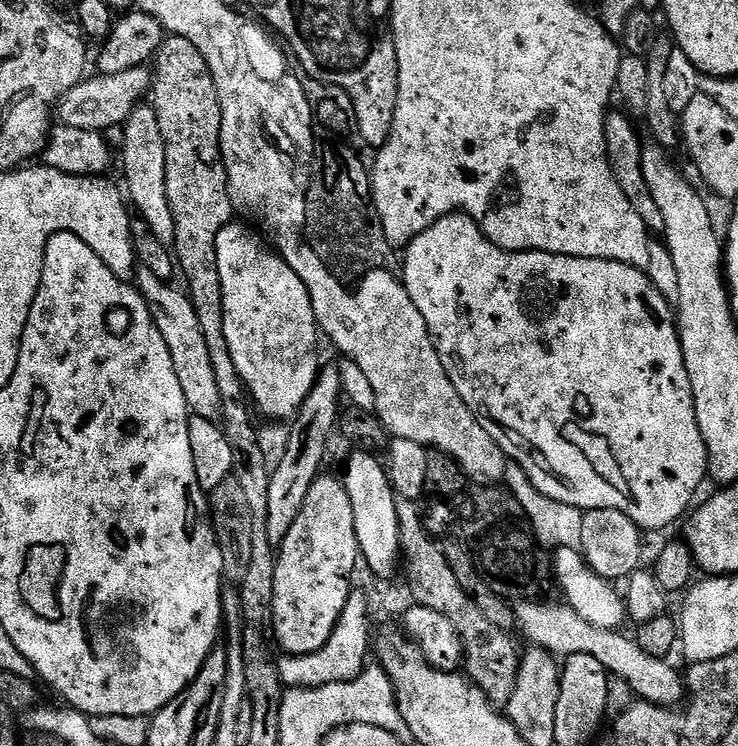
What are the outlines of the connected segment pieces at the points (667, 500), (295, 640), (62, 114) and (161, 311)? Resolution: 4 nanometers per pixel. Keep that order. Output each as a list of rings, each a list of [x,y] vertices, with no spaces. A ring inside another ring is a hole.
[[[453,212],[450,216],[444,216],[434,226],[430,226],[422,234],[415,236],[408,243],[406,251],[402,256],[402,283],[405,290],[410,294],[414,306],[426,318],[428,329],[432,332],[432,338],[436,341],[436,349],[442,358],[442,366],[448,371],[448,376],[455,380],[456,388],[460,391],[460,396],[467,402],[468,407],[473,412],[479,414],[486,421],[486,427],[496,439],[506,449],[507,455],[513,461],[518,462],[519,467],[527,470],[536,486],[542,494],[546,494],[552,500],[557,500],[563,504],[569,504],[581,510],[597,508],[598,510],[618,510],[626,514],[642,530],[648,528],[668,528],[684,511],[687,513],[693,507],[692,499],[696,496],[696,491],[704,484],[704,476],[709,475],[708,470],[708,443],[703,438],[703,432],[699,426],[699,418],[696,416],[696,398],[692,389],[692,379],[686,368],[684,361],[684,351],[680,345],[680,332],[678,329],[678,318],[674,313],[673,305],[660,293],[660,288],[648,277],[647,271],[635,268],[622,262],[613,260],[595,260],[594,258],[578,258],[577,256],[559,256],[553,252],[507,252],[505,248],[498,247],[493,240],[485,236],[479,223],[471,216],[463,212]]]
[[[339,475],[317,476],[306,502],[294,522],[286,541],[288,548],[288,573],[282,576],[282,596],[284,592],[284,625],[278,628],[278,644],[289,656],[301,656],[317,652],[334,634],[334,626],[342,618],[348,596],[354,590],[352,575],[356,572],[356,558],[361,555],[360,544],[356,538],[355,512],[343,479]]]
[[[147,67],[131,68],[122,74],[96,74],[96,77],[85,78],[79,84],[75,84],[64,97],[58,108],[58,120],[66,127],[77,127],[78,130],[107,133],[107,128],[119,129],[137,107],[145,99],[144,96],[153,91],[154,76],[148,73]]]
[[[145,267],[137,271],[134,283],[152,309],[156,325],[162,330],[162,336],[166,338],[166,346],[170,346],[174,370],[178,374],[178,382],[182,382],[182,390],[186,394],[189,409],[202,418],[216,420],[222,412],[218,378],[214,376],[210,350],[206,348],[206,338],[198,322],[198,314],[192,305],[192,297],[187,291],[180,289],[179,292],[174,286],[175,283],[160,280],[158,274]]]

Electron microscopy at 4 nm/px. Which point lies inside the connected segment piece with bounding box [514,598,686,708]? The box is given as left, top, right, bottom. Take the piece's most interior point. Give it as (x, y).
(557, 628)

